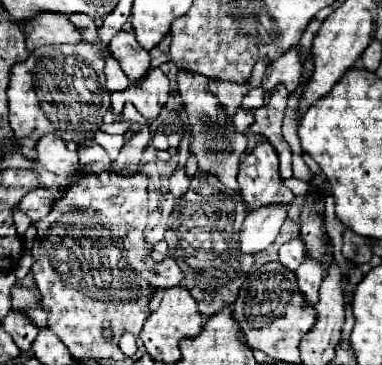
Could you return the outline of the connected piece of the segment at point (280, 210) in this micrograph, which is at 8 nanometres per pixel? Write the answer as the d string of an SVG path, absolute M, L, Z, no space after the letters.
M269 204L249 212L243 222L241 238L239 238L241 252L255 254L267 250L275 242L287 218L287 212L289 212L289 204Z

